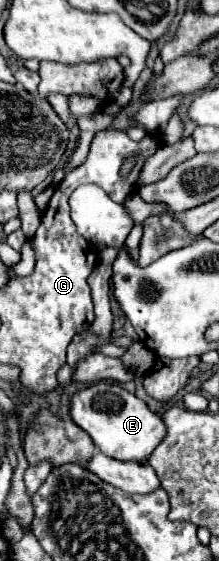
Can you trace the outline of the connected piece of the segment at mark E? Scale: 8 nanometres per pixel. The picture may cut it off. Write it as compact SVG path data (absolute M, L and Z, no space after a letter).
M97 382L77 390L69 402L69 414L103 454L117 460L147 460L165 434L161 418L153 414L143 400L111 382Z

